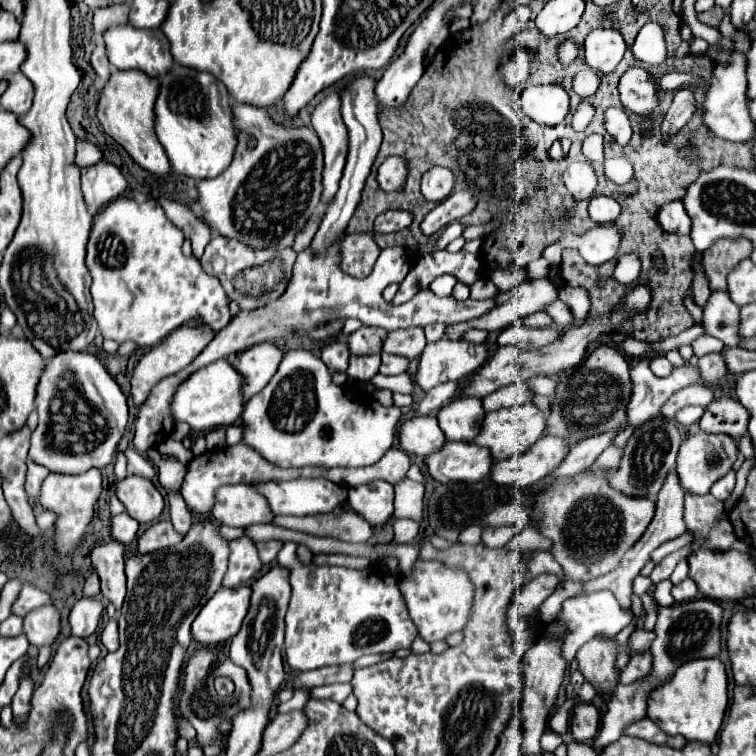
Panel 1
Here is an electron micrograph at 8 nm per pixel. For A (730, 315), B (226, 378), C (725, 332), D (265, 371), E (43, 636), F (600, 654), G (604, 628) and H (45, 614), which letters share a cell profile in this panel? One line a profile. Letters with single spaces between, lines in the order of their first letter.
A C
B
D
E H
F
G

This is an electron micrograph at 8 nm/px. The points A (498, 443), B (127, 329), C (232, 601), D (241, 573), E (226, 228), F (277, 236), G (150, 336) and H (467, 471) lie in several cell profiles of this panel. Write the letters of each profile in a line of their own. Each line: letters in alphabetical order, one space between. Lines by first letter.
A
B G
C
D
E F
H

